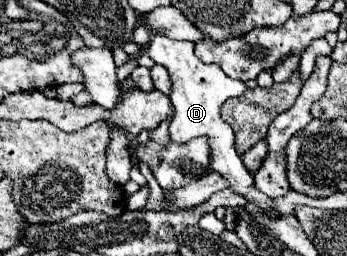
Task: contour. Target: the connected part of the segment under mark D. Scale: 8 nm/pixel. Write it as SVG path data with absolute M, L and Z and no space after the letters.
M153 35L147 53L155 63L163 65L171 77L169 99L175 107L175 115L169 125L171 141L187 143L193 137L207 137L207 143L211 149L209 171L215 171L221 177L225 177L229 181L229 189L233 193L243 195L247 199L247 203L255 203L257 207L261 207L267 217L273 217L273 219L279 217L279 213L273 207L273 201L255 189L253 175L245 169L241 157L237 155L237 151L233 147L233 129L221 119L221 113L219 113L221 103L225 103L225 99L229 99L233 95L241 95L247 89L245 83L227 77L217 65L201 63L201 59L197 59L197 55L193 53L193 43L189 43L189 41L173 41L173 39L165 39L163 35Z

